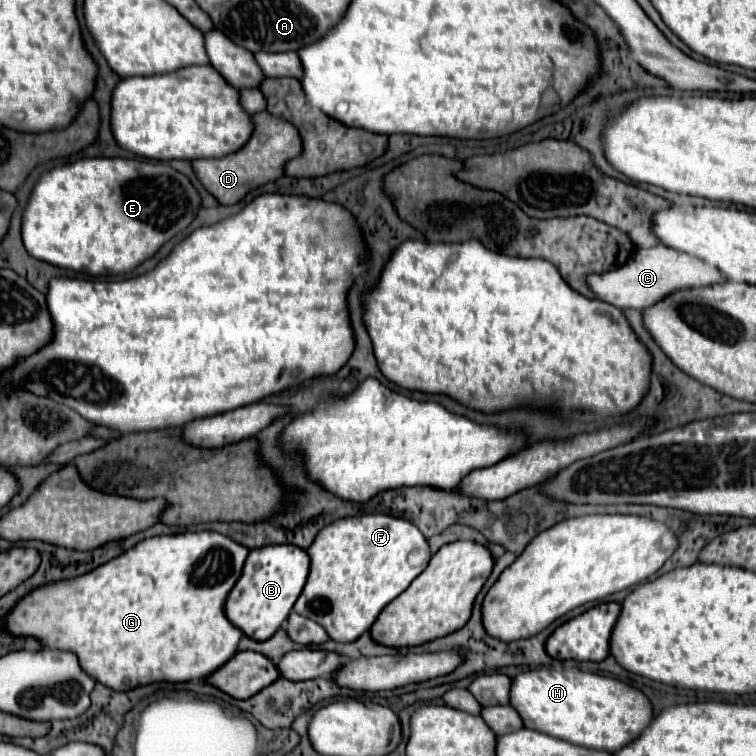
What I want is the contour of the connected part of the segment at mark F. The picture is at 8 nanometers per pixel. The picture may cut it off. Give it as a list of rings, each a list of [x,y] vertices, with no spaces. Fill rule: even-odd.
[[[362,514],[340,518],[324,526],[306,552],[310,556],[310,574],[294,610],[322,624],[328,636],[336,642],[354,642],[364,632],[368,632],[384,606],[400,596],[410,586],[410,582],[424,572],[432,558],[428,540],[410,520],[392,518],[388,514]]]

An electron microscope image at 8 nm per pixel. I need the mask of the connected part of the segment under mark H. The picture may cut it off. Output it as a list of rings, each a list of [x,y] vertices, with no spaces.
[[[546,666],[520,672],[512,678],[510,706],[530,730],[540,730],[548,736],[606,752],[620,750],[620,746],[632,742],[652,720],[652,706],[640,690],[616,678]]]

